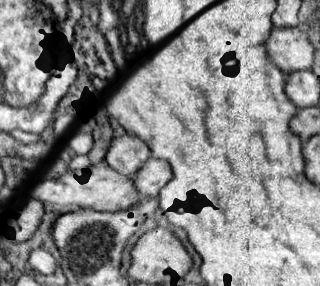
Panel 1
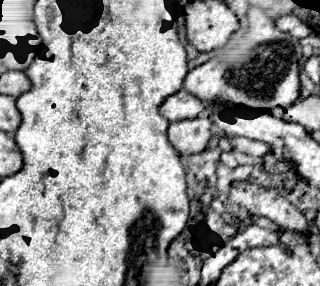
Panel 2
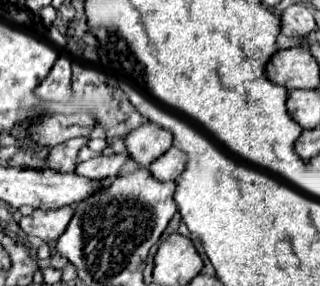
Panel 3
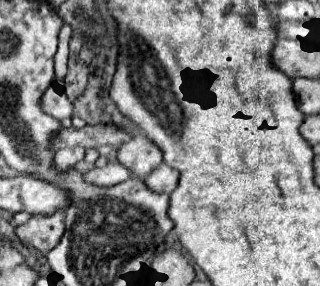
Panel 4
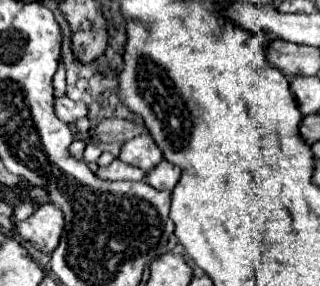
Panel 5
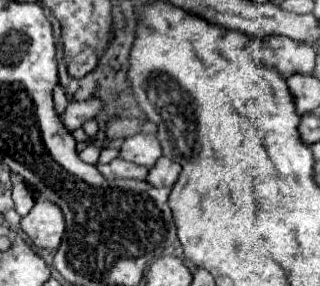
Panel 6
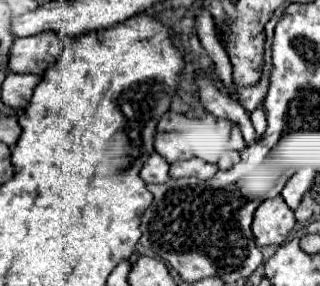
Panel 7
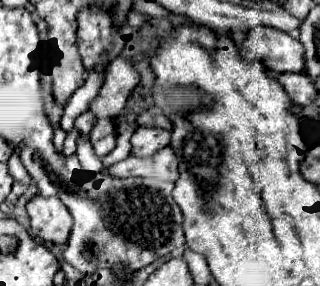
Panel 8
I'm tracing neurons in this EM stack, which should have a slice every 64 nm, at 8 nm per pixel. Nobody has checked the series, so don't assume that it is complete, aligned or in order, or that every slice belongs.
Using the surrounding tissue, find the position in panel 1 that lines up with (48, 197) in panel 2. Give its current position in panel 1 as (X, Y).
(227, 35)

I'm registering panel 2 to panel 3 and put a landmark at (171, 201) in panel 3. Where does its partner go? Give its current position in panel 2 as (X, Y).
(190, 77)

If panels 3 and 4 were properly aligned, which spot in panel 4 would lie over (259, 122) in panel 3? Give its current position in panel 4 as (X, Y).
(267, 108)

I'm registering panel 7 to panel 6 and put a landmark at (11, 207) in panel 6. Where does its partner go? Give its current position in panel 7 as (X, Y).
(308, 207)

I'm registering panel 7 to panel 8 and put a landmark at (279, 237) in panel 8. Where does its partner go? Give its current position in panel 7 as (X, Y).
(40, 237)

